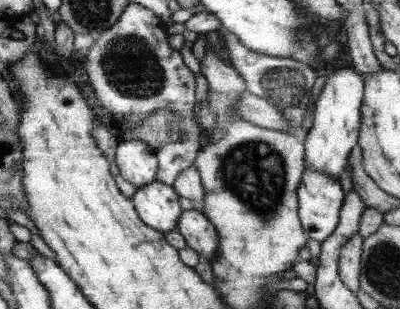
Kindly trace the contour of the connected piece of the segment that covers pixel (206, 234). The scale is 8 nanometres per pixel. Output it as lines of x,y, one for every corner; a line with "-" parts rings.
194,209
182,212
176,230
184,236
186,245
193,249
200,259
210,261
217,255
220,235
212,221
202,212

